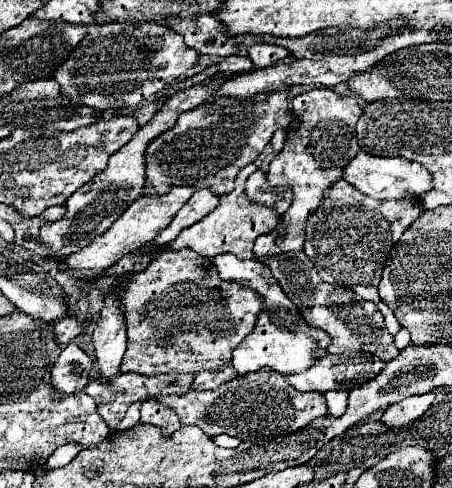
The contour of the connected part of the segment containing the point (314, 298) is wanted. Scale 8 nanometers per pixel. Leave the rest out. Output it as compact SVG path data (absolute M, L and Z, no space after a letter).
M302 249L278 257L266 257L264 265L270 267L274 279L280 283L284 293L294 301L302 317L310 325L324 329L332 337L332 343L328 345L328 353L366 351L380 357L382 361L390 361L400 353L398 347L394 345L394 337L388 333L386 325L382 323L382 315L374 307L374 303L360 299L354 291L346 287L318 281L318 273Z

